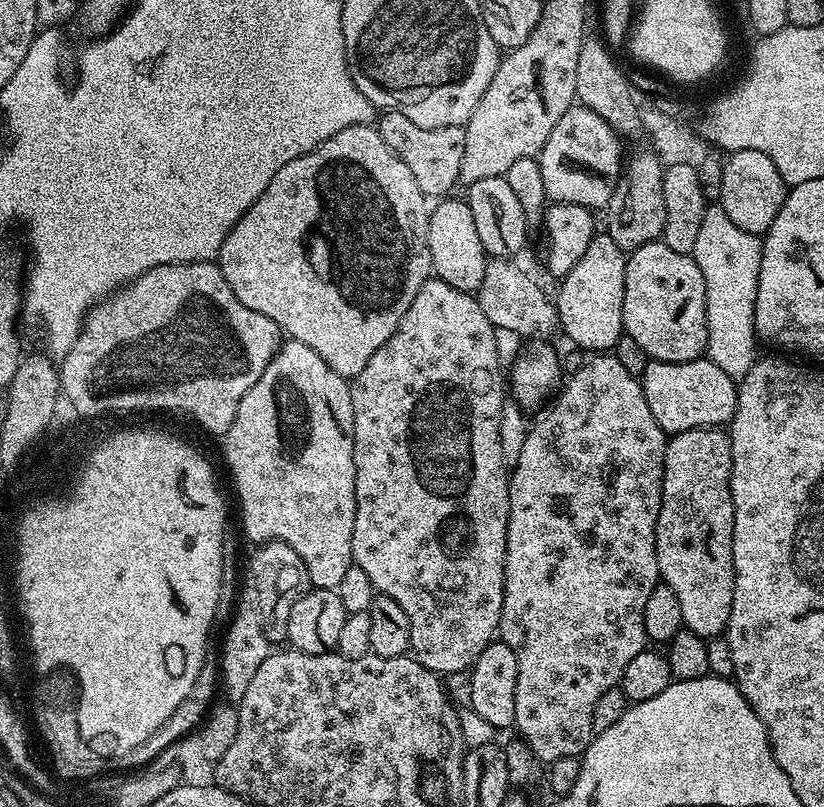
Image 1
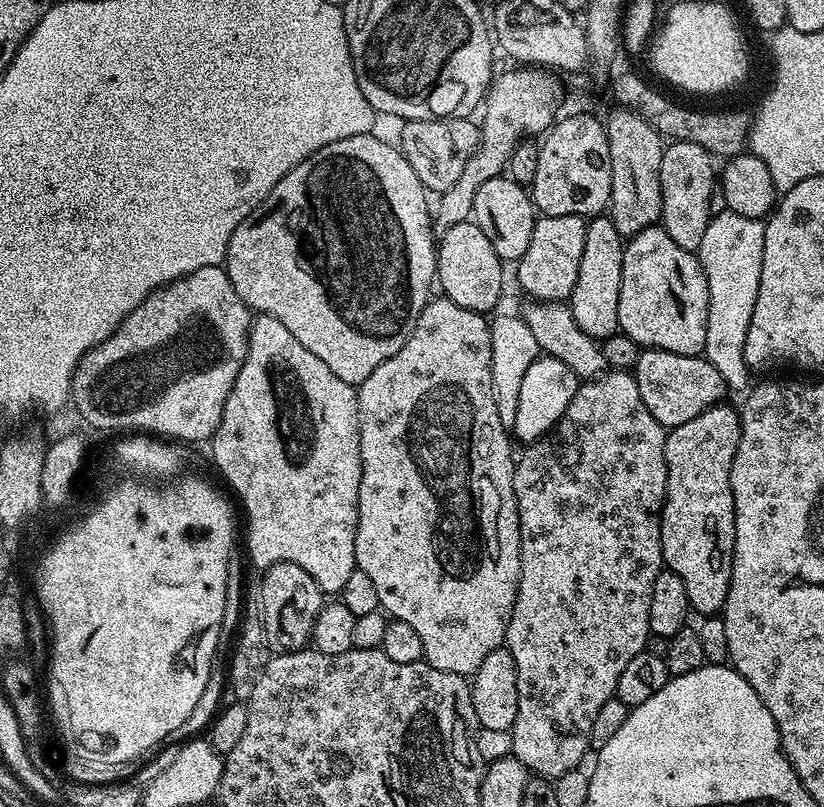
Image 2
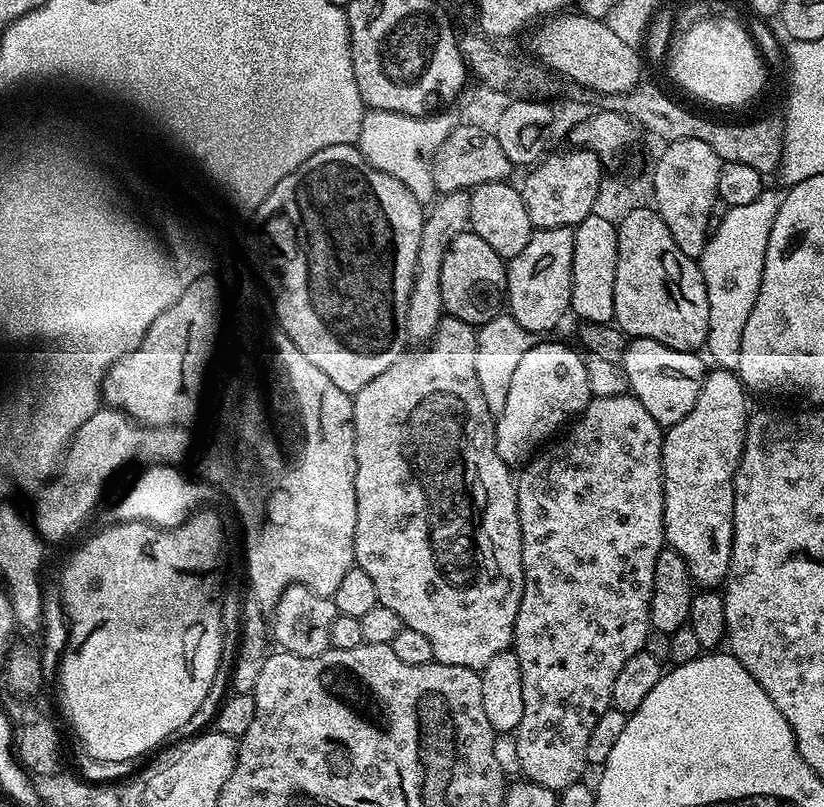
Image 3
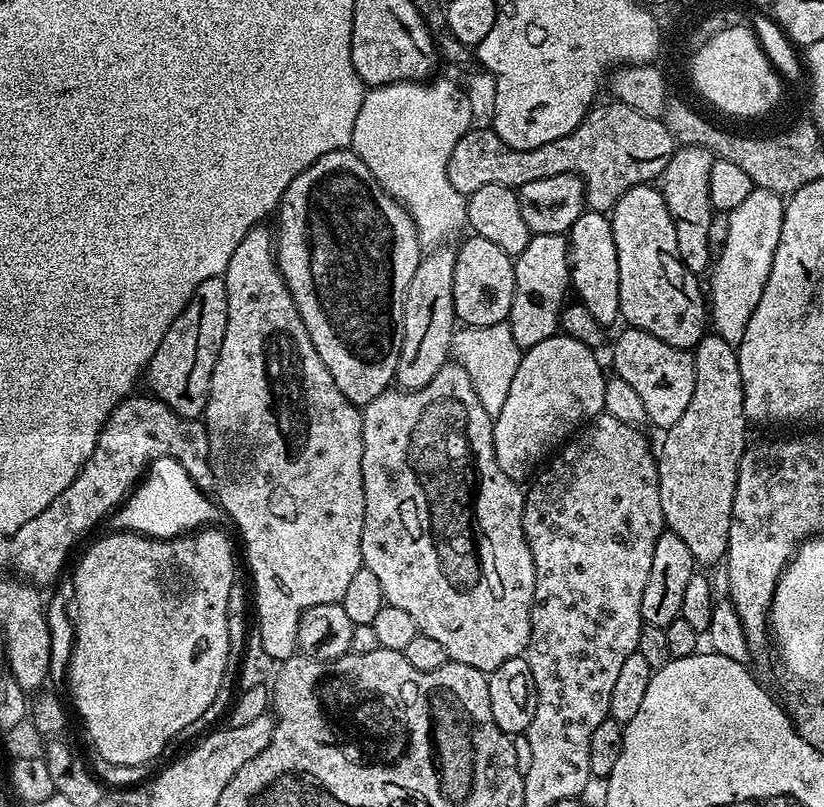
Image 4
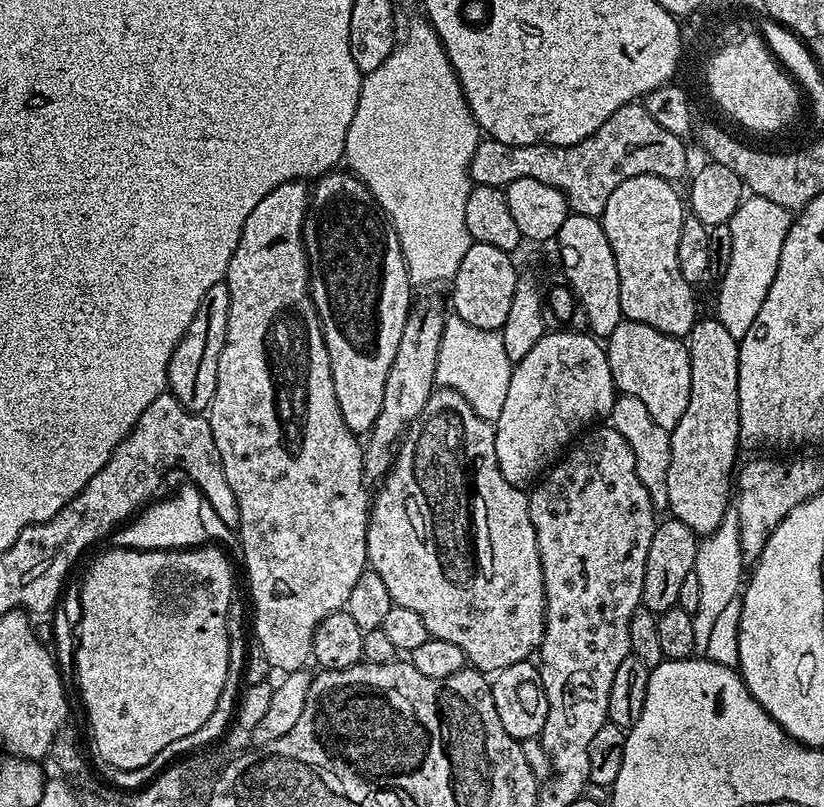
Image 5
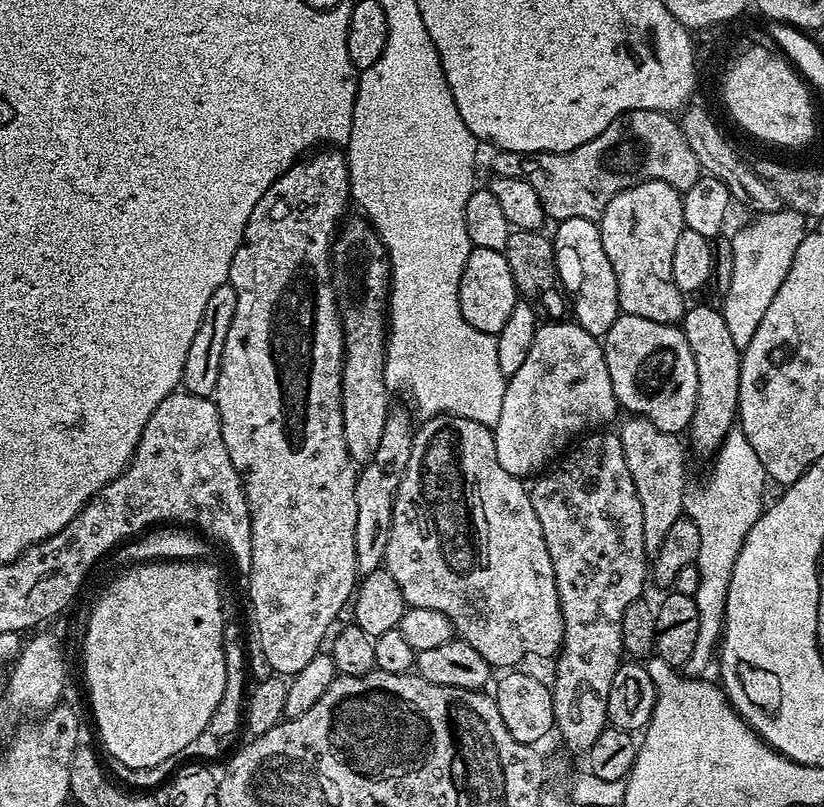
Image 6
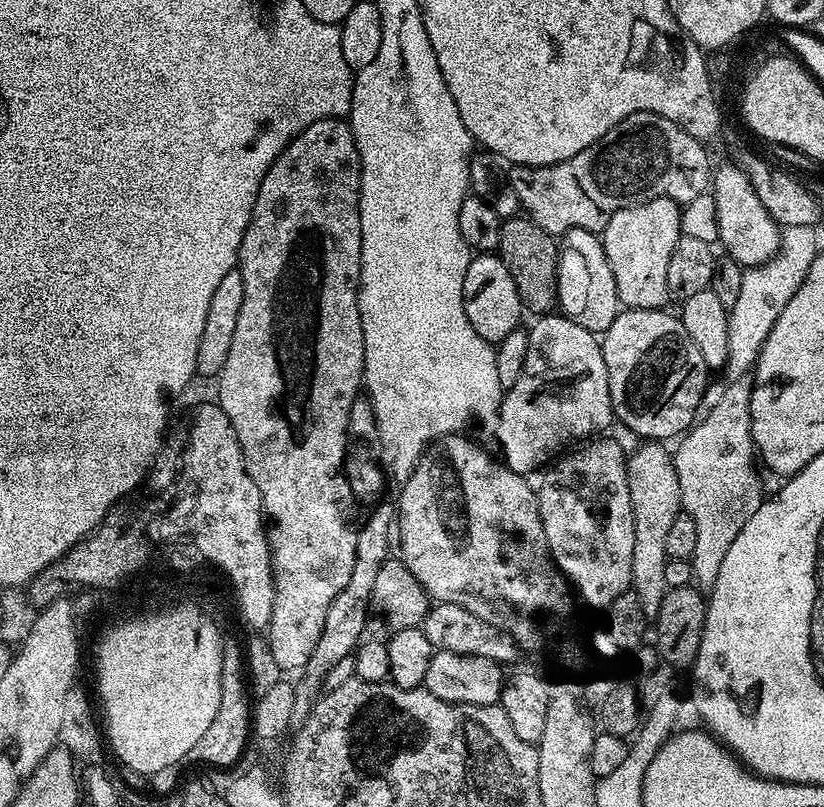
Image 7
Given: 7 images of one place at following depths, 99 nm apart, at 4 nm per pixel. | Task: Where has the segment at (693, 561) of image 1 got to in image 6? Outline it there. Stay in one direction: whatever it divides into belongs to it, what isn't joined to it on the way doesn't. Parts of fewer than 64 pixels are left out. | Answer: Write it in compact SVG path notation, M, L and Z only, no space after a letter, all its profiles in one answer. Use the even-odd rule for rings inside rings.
M696 304L687 309L682 321L682 327L686 334L686 342L690 342L690 351L694 354L694 362L698 366L698 402L694 406L694 414L686 429L686 440L696 452L715 453L720 443L726 438L726 434L733 431L734 421L738 416L740 403L738 402L738 390L740 389L740 357L742 349L734 346L730 329L726 326L726 318L719 307L711 308L708 304Z

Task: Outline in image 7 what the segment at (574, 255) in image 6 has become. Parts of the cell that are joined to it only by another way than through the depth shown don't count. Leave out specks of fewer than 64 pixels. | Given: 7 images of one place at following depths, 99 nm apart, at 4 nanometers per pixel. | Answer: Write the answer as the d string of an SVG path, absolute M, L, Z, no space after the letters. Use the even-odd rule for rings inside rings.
M581 228L565 232L559 245L556 272L559 311L568 319L578 322L578 326L603 334L621 312L622 305L601 237Z

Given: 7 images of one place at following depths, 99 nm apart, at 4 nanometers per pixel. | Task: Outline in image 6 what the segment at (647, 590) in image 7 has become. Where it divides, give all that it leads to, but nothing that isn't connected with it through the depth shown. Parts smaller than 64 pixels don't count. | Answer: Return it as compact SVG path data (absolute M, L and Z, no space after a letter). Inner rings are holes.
M629 415L627 419L628 421L618 428L618 435L622 442L622 454L626 454L626 467L630 470L630 478L634 478L634 490L638 490L638 502L642 502L642 538L646 542L648 553L654 554L662 546L662 538L666 538L670 526L674 526L674 522L678 522L678 518L685 515L684 448L686 452L686 444L677 433L658 430L658 426L654 426L654 422L646 418Z

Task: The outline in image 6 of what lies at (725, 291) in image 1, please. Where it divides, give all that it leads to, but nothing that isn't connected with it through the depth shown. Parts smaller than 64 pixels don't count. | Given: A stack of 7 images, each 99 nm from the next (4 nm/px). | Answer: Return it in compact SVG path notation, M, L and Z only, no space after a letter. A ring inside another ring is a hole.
M782 206L777 212L762 212L751 217L749 224L744 224L736 233L731 233L734 254L734 272L731 275L730 288L722 295L722 311L726 318L726 326L730 329L734 346L743 349L750 346L750 338L754 338L754 330L762 323L770 302L774 302L774 294L778 294L782 282L786 282L786 274L790 274L790 262L794 262L794 254L802 242L806 231L806 218L793 208Z

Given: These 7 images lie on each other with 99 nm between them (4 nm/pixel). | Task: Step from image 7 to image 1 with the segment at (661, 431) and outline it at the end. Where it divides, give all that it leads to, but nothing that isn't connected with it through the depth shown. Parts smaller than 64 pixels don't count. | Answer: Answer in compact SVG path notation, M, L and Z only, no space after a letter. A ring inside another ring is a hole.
M701 358L681 364L649 360L642 383L646 406L650 406L650 414L654 414L658 426L662 426L666 434L731 425L738 402L738 384L730 378L730 374L718 370L710 359Z

